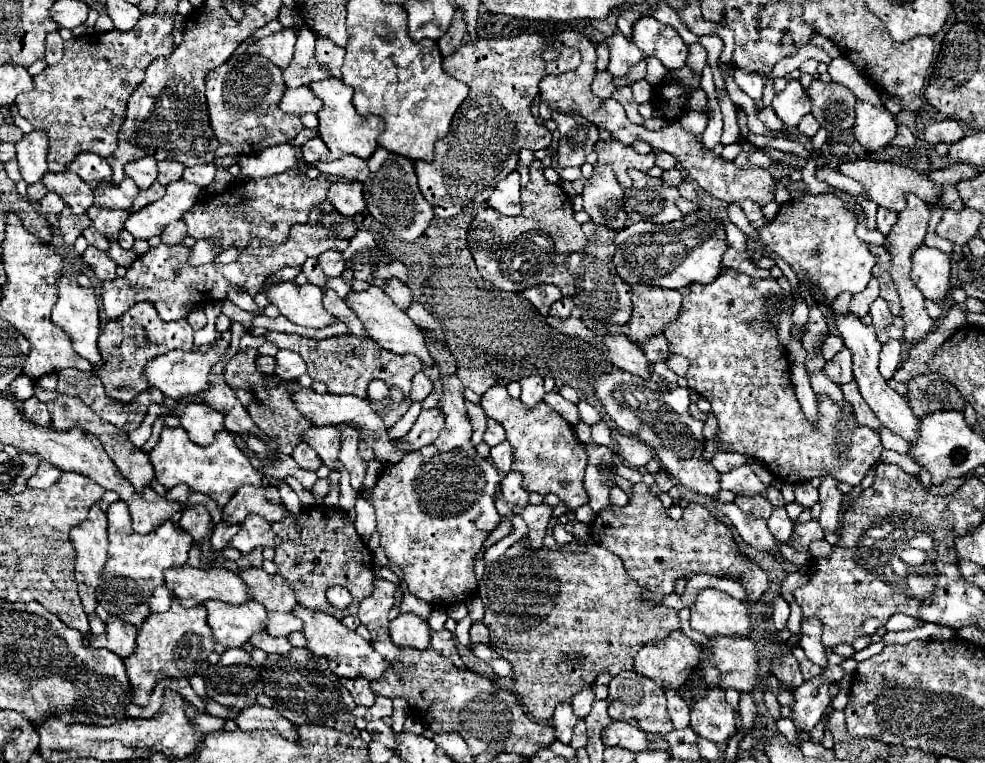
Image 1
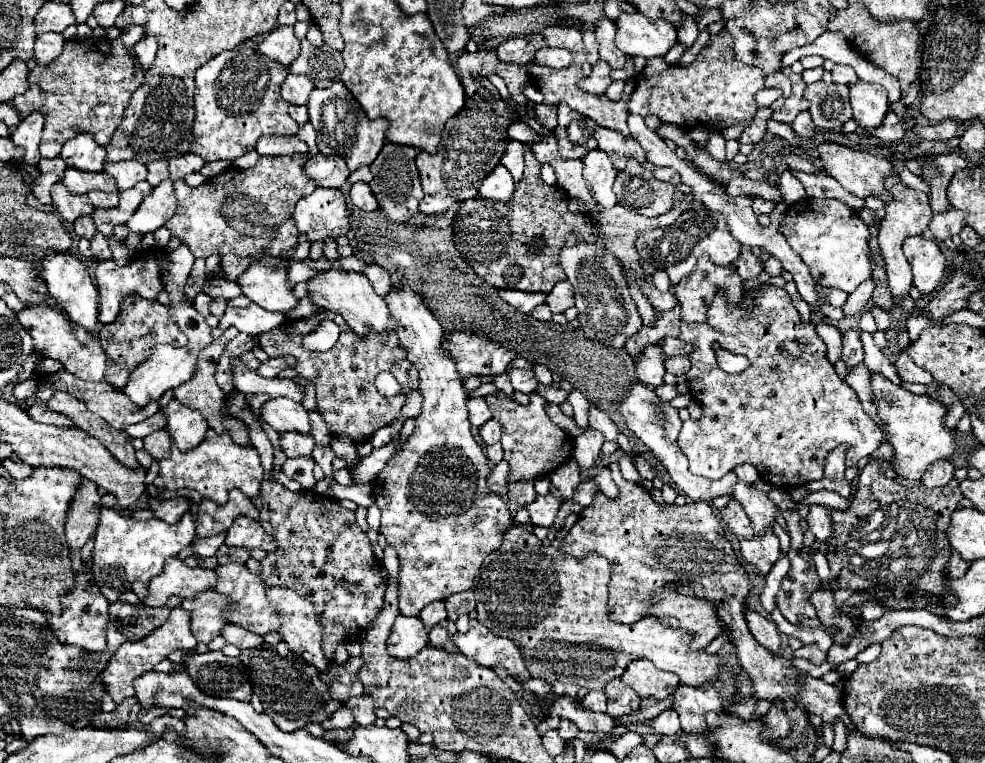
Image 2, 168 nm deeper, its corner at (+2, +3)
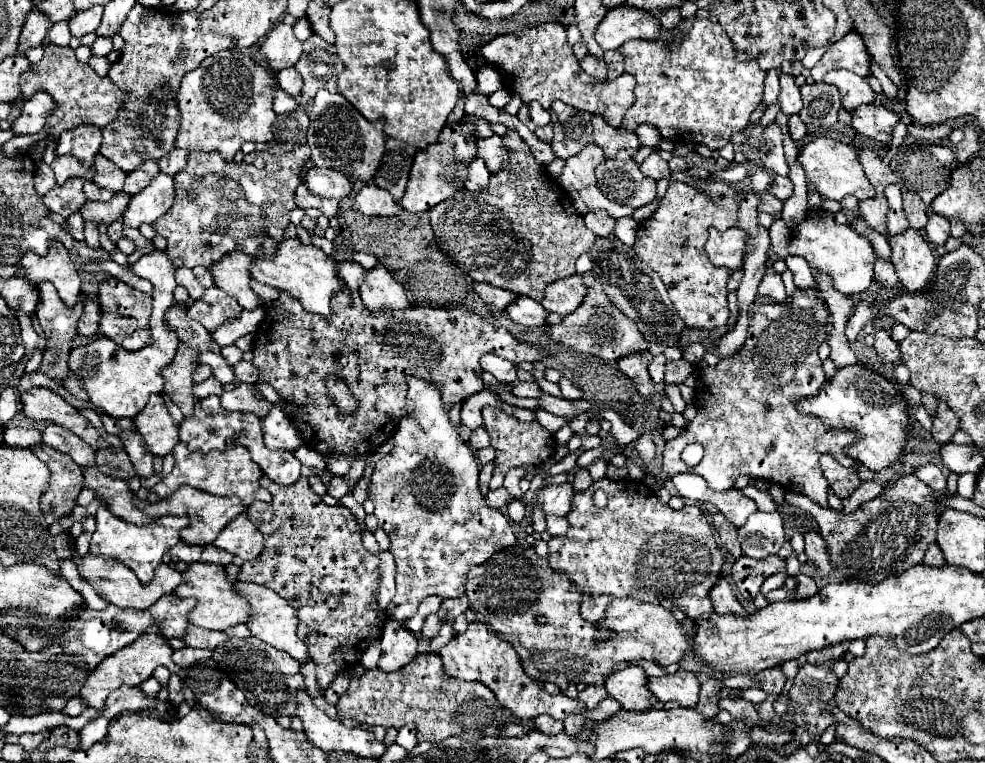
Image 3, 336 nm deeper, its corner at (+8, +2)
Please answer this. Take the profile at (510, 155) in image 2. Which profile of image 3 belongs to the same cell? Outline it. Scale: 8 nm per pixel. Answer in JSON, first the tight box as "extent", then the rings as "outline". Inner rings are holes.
{"extent":[477,136,509,174],"outline":[[[491,136],[485,140],[477,142],[479,146],[479,158],[485,160],[487,168],[491,170],[491,174],[497,174],[499,170],[503,170],[503,162],[507,162],[507,154],[509,150],[503,146],[503,138],[501,136]]]}

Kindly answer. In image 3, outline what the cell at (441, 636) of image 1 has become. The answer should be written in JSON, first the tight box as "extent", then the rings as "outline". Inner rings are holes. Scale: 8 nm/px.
{"extent":[421,614,441,640],"outline":[[[431,614],[431,616],[425,620],[421,634],[423,634],[427,640],[431,640],[431,638],[439,632],[439,628],[441,628],[441,620],[439,620],[435,614]]]}

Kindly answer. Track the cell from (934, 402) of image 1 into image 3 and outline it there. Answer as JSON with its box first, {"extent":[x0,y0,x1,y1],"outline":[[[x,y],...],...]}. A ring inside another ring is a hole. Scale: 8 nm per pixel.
{"extent":[931,400,959,444],"outline":[[[937,400],[937,410],[933,414],[933,428],[931,428],[933,438],[941,444],[947,444],[951,442],[951,436],[957,428],[959,428],[959,418],[955,416],[955,412],[947,404],[943,404],[943,400]]]}

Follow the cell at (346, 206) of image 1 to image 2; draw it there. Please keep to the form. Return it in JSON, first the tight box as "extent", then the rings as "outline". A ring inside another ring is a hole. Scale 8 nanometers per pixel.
{"extent":[349,183,379,211],"outline":[[[353,183],[349,197],[363,211],[379,209],[379,203],[377,203],[377,199],[375,199],[375,195],[373,195],[373,191],[371,191],[371,187],[367,183]]]}

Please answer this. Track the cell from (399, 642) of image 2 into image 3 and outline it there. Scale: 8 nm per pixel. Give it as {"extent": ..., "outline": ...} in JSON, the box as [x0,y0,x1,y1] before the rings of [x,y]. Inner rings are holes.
{"extent":[381,620,417,672],"outline":[[[389,620],[381,632],[381,660],[383,672],[395,672],[409,664],[417,656],[417,636],[407,630],[401,622]]]}

